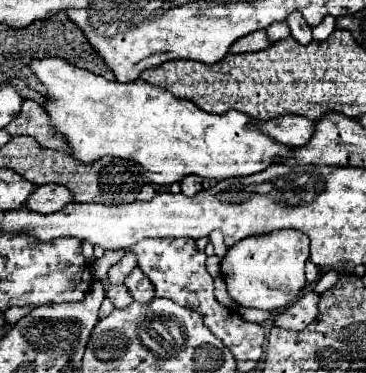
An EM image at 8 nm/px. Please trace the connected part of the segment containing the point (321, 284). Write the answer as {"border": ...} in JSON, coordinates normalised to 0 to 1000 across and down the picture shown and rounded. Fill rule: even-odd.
{"border":[[[899,727],[899,732],[888,732],[888,737],[877,737],[877,748],[861,759],[861,769],[855,769],[855,780],[861,786],[883,786],[883,780],[893,780],[899,769],[910,769],[915,759],[921,759],[921,732],[915,727]]]}

